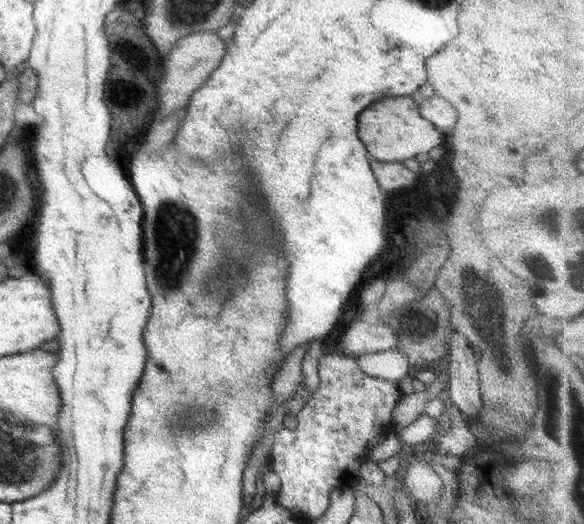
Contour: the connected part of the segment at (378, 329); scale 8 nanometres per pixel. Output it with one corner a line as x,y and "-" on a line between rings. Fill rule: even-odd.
362,320
352,323
340,340
344,354
352,357
392,350
398,342
399,339
390,327
380,323
362,323

